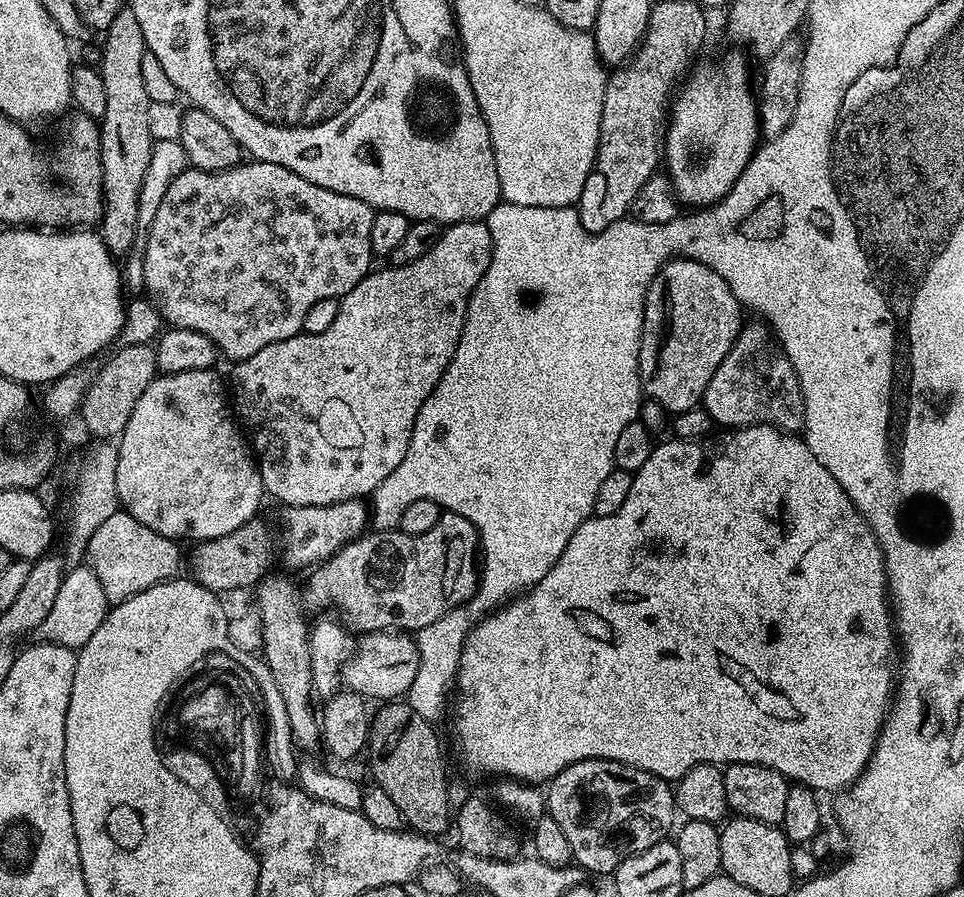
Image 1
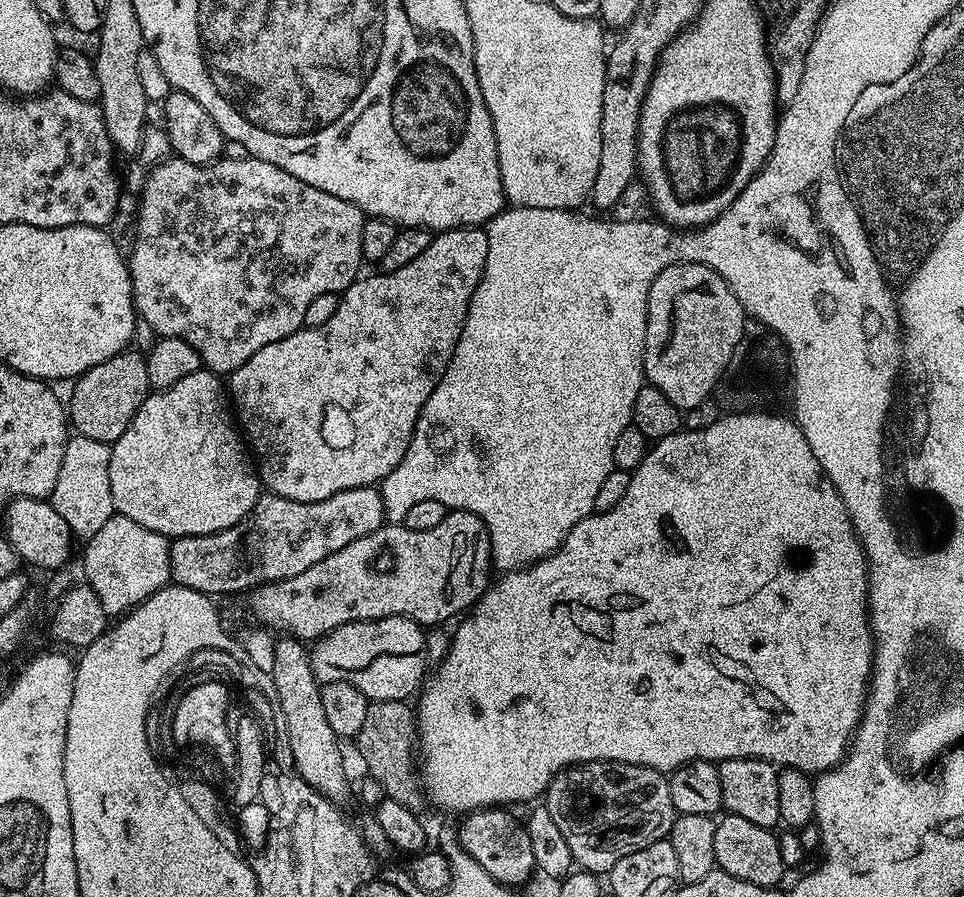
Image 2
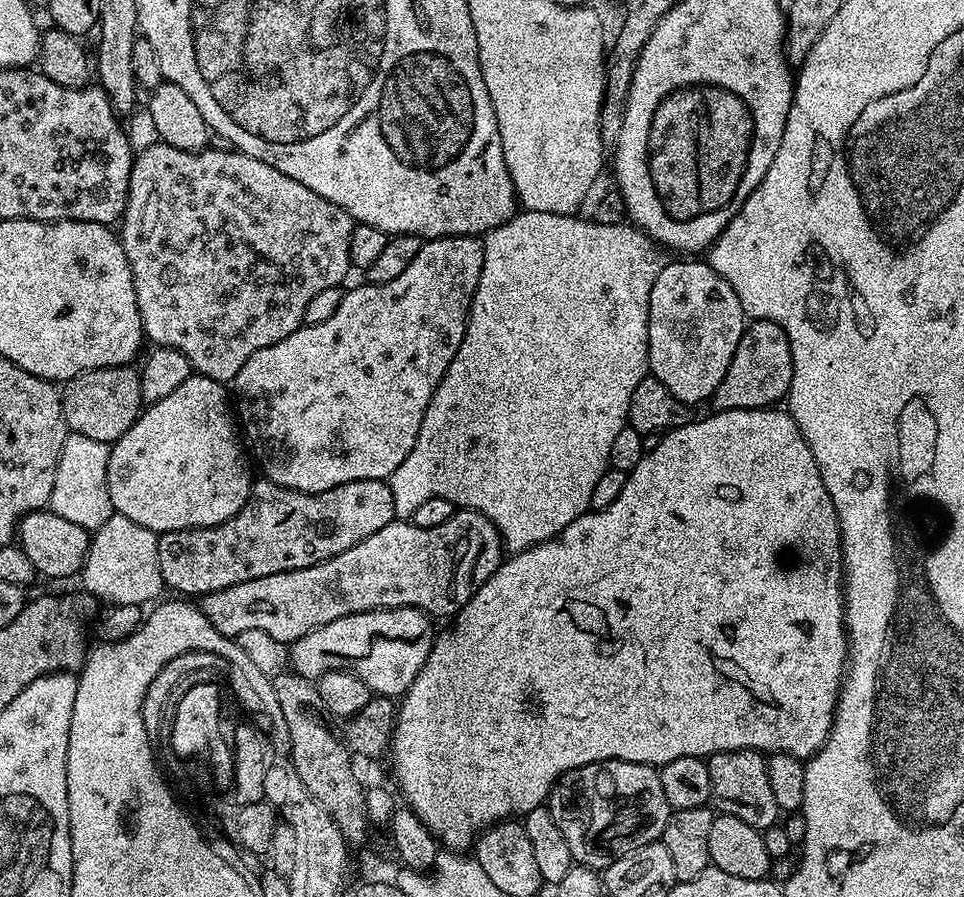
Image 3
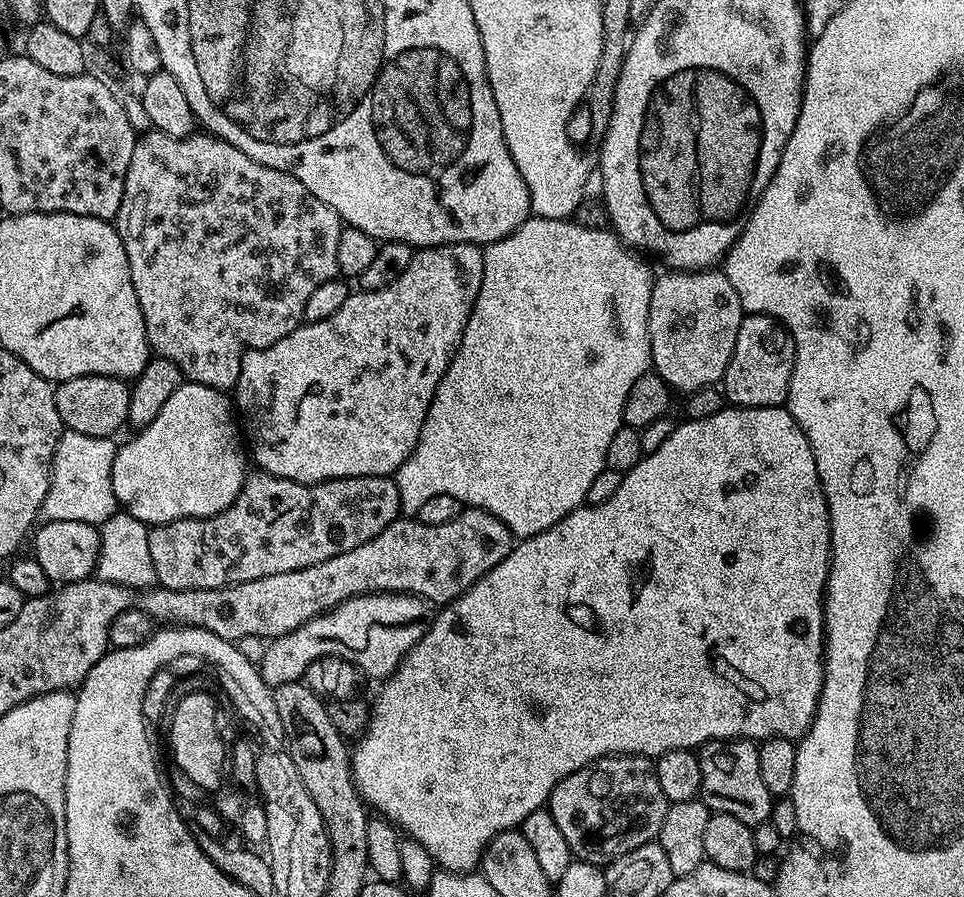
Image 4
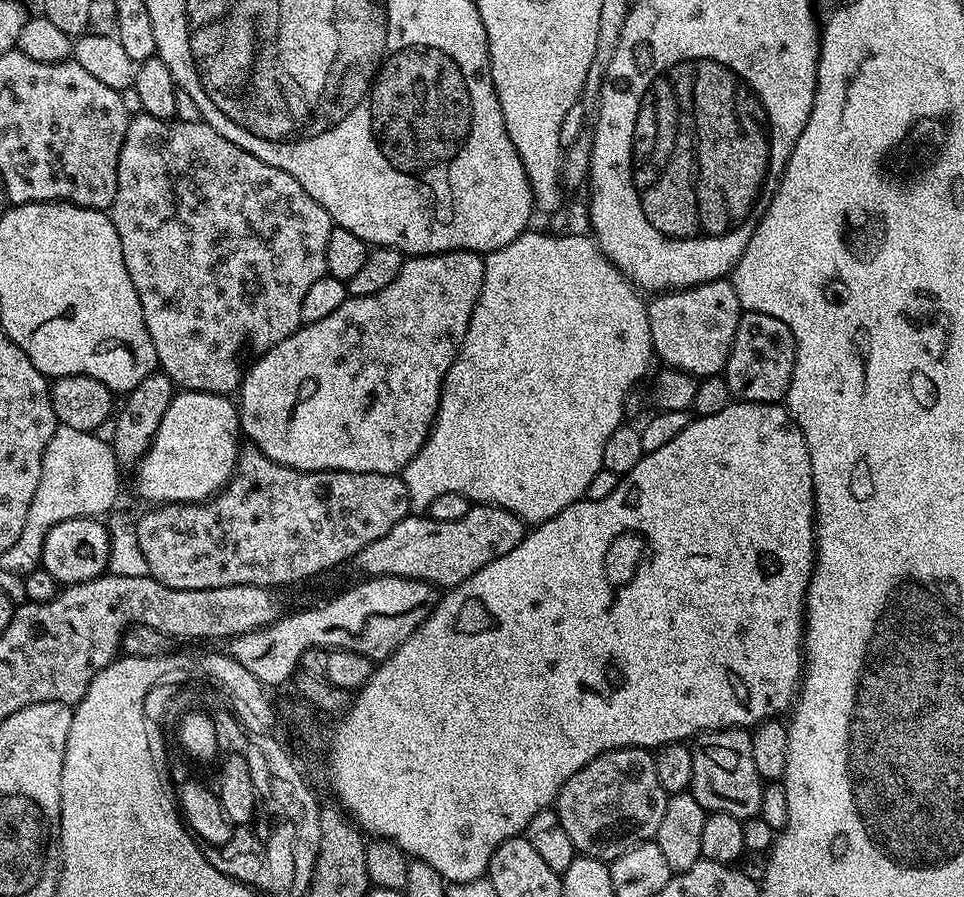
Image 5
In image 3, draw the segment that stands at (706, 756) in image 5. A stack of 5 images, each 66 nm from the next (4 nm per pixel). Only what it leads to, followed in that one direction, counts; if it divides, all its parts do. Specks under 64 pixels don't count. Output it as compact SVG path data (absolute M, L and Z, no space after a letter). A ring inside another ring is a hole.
M750 750L719 752L707 757L707 761L714 804L723 815L742 818L742 822L761 830L778 823L782 813L778 802L774 802L774 793L770 790L768 762L761 753Z

